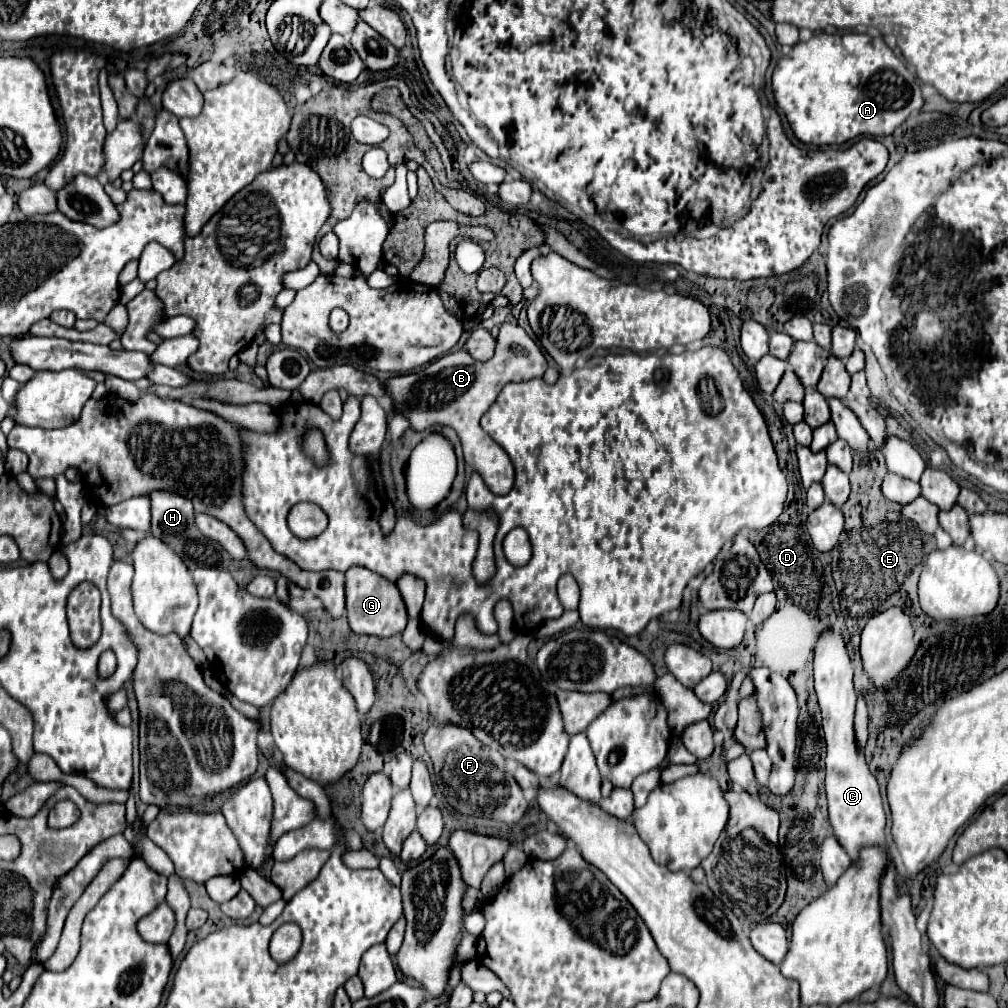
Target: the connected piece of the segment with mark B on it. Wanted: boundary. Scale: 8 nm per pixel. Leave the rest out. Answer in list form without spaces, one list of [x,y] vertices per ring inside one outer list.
[[[503,323],[501,333],[497,337],[495,355],[489,361],[477,361],[467,351],[459,349],[433,361],[427,369],[397,375],[383,383],[393,409],[399,415],[405,415],[415,431],[425,431],[431,425],[455,429],[463,447],[465,465],[479,473],[493,493],[501,495],[513,487],[513,465],[507,453],[501,447],[497,447],[497,443],[487,433],[483,433],[483,429],[479,427],[479,419],[497,399],[505,383],[543,377],[545,369],[547,361],[541,349],[535,345],[535,341],[519,325]]]

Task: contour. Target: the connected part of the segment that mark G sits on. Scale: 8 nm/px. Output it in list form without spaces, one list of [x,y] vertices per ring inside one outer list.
[[[351,567],[345,573],[345,595],[347,595],[347,619],[355,633],[363,635],[379,635],[379,637],[391,637],[395,633],[401,633],[409,621],[407,607],[403,603],[403,597],[397,589],[397,585],[375,571],[369,571],[367,567]]]

